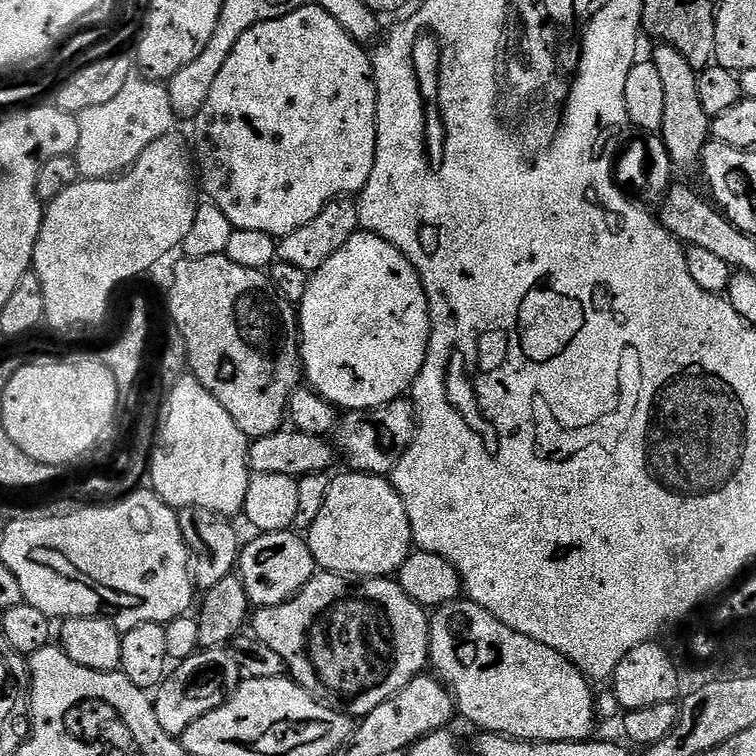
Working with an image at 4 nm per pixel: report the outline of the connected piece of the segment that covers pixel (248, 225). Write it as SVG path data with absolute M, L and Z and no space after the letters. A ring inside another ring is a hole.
M314 2L301 3L290 14L282 18L274 18L270 22L256 24L238 42L234 42L234 50L230 50L230 58L222 65L214 86L210 86L210 98L206 98L206 106L196 115L196 144L194 140L194 164L198 169L198 184L209 201L230 218L233 228L242 230L262 230L262 234L282 237L294 234L298 226L306 226L313 218L318 218L322 210L332 200L351 197L358 194L370 182L370 170L374 170L376 157L376 77L372 70L369 53L326 10L322 10Z

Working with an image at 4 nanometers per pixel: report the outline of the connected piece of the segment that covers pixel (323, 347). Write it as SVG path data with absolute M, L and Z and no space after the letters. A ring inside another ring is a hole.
M357 230L350 238L350 242L346 242L346 246L342 246L342 250L338 250L338 254L334 254L334 258L330 258L330 262L326 262L318 271L311 273L306 286L306 298L302 298L302 302L298 305L298 323L300 326L300 363L307 387L312 388L319 396L336 405L337 409L350 412L377 408L392 400L401 399L411 389L426 362L428 343L432 333L432 319L428 309L426 290L412 263L390 242L386 242L381 236L375 236L373 232L363 230Z

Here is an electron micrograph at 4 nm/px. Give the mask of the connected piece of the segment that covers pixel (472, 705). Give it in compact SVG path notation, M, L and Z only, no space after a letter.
M461 598L444 604L441 608L435 609L430 616L430 627L428 630L428 659L430 668L438 677L441 684L452 694L454 708L460 712L480 732L497 732L503 736L513 736L519 740L549 740L550 742L562 742L563 740L586 740L593 735L596 728L596 700L592 697L593 685L588 677L583 676L558 650L550 650L550 646L542 646L542 642L534 642L534 638L526 638L526 634L518 634L518 630L510 630L498 618L494 618L482 606L478 606L473 600Z

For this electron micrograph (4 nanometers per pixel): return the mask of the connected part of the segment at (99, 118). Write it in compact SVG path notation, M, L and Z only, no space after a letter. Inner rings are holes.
M133 74L117 96L106 106L94 106L78 116L78 146L76 165L86 180L107 180L123 173L158 138L169 135L178 121L170 106L170 94L161 81L149 80L143 74Z

